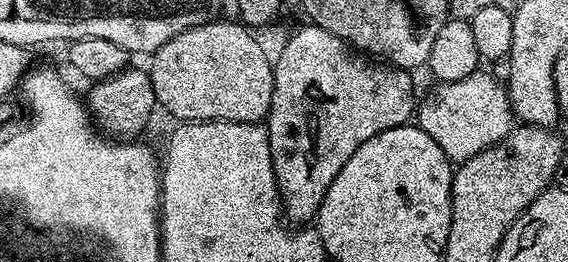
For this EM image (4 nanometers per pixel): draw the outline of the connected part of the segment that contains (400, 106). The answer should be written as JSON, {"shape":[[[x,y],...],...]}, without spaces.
{"shape":[[[304,23],[301,29],[289,35],[280,54],[275,54],[272,74],[274,95],[266,128],[282,213],[285,218],[296,221],[292,223],[308,223],[315,218],[338,171],[346,167],[346,159],[350,159],[366,139],[374,139],[374,135],[382,131],[407,125],[413,120],[418,109],[418,93],[416,97],[416,89],[412,86],[413,74],[409,70],[377,63],[361,55],[349,42],[338,39],[338,35],[330,35],[330,31],[311,23]]]}

